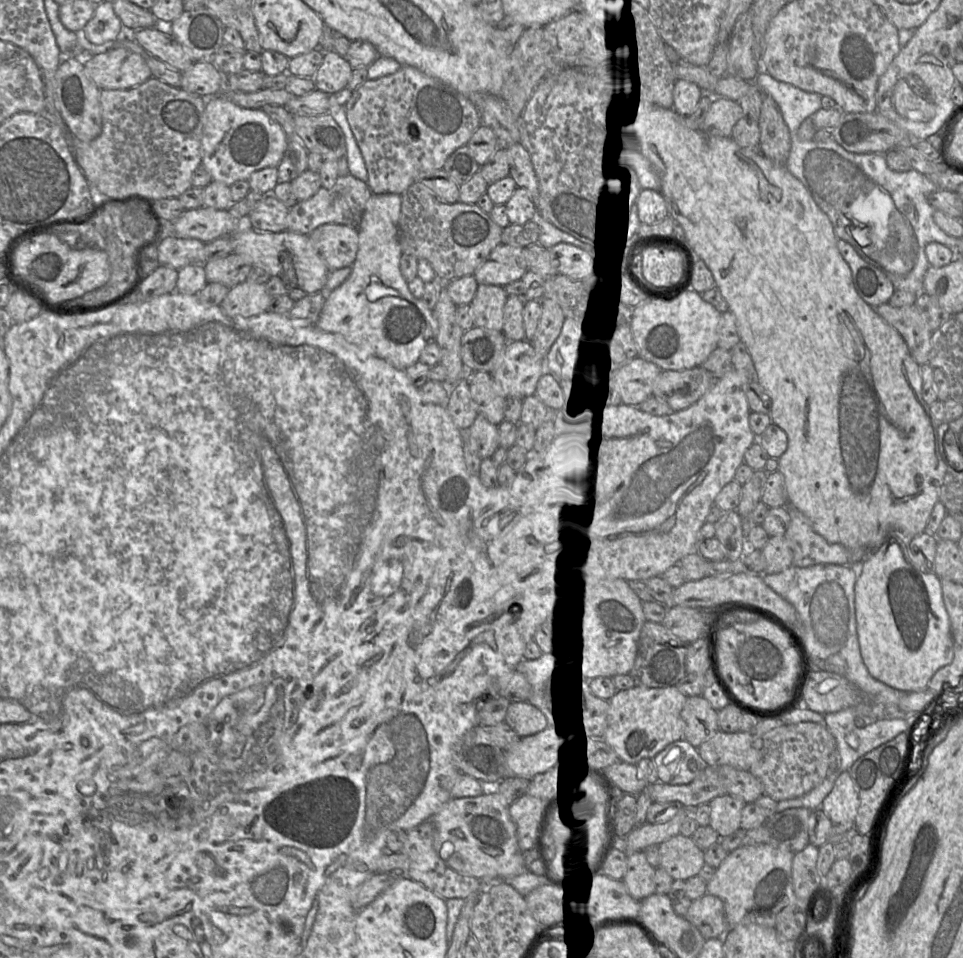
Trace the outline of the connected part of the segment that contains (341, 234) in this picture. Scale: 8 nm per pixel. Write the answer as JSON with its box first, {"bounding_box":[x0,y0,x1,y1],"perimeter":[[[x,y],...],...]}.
{"bounding_box":[309,224,359,271],"perimeter":[[[324,224],[309,234],[315,250],[331,271],[351,266],[359,249],[358,228]]]}

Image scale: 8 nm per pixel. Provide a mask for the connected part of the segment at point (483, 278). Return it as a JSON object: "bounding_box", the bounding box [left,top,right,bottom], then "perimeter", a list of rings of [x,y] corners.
{"bounding_box":[475,244,528,286],"perimeter":[[[499,244],[489,257],[475,270],[478,284],[506,286],[521,280],[528,271],[522,247]]]}

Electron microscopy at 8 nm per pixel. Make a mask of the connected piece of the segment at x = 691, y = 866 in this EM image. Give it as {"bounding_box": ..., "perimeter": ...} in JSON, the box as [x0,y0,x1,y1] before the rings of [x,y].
{"bounding_box":[658,834,705,880],"perimeter":[[[677,834],[658,845],[660,867],[674,880],[687,880],[698,875],[705,865],[704,851],[691,837]]]}

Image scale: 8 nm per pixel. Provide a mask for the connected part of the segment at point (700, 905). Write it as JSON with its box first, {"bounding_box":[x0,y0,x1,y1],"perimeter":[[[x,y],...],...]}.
{"bounding_box":[684,893,729,940],"perimeter":[[[708,893],[693,900],[684,917],[698,928],[706,940],[723,938],[729,930],[723,901]]]}

